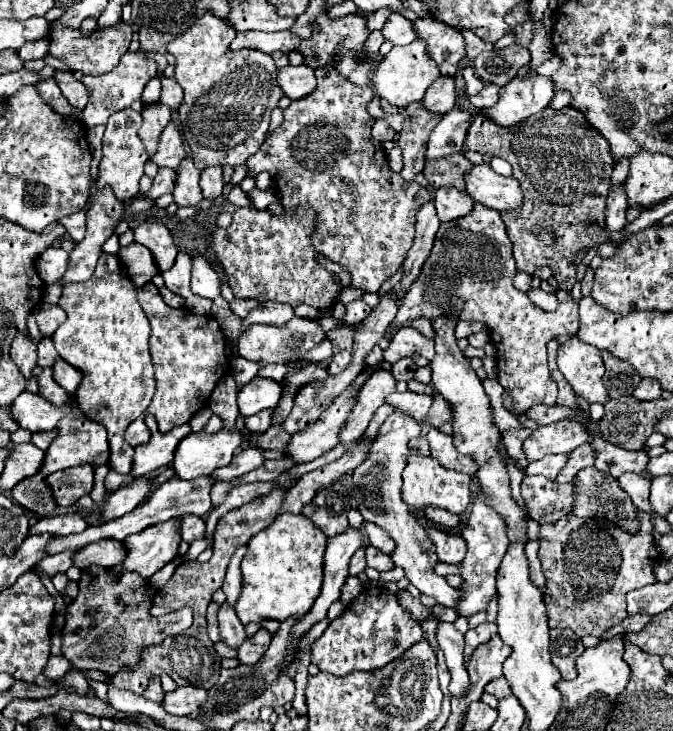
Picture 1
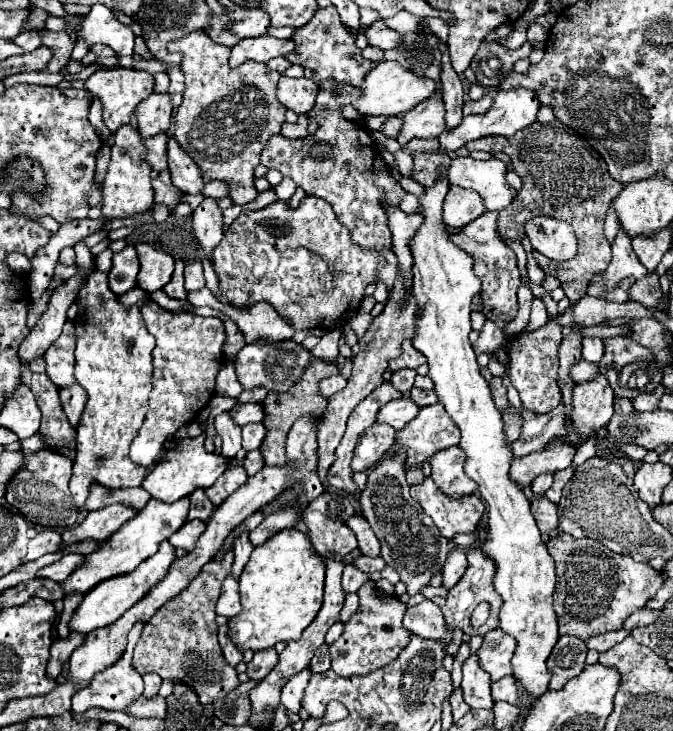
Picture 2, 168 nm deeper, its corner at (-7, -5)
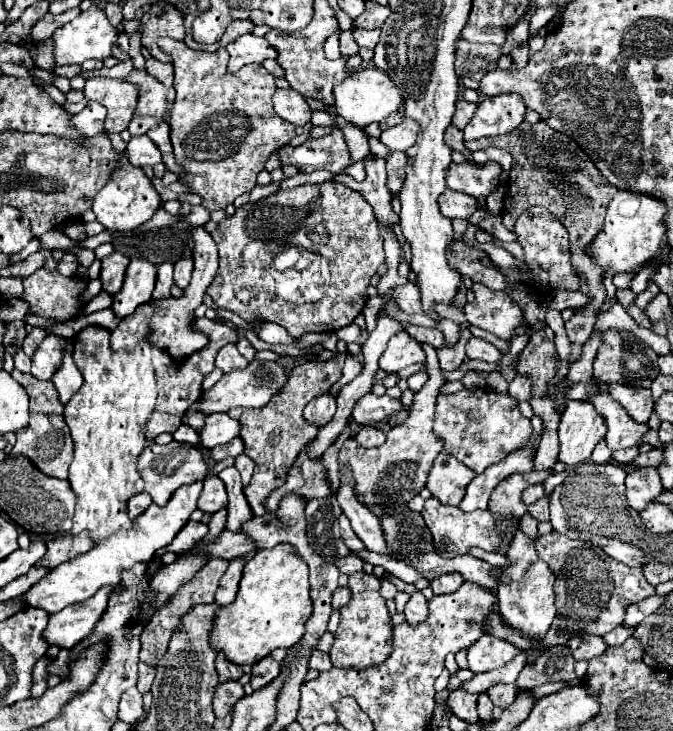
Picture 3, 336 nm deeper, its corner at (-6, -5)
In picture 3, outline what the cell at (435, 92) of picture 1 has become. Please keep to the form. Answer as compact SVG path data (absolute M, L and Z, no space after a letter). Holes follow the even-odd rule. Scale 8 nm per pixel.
M403 117L403 121L391 129L385 129L381 133L381 141L391 149L391 151L407 151L419 133L419 123L411 117Z

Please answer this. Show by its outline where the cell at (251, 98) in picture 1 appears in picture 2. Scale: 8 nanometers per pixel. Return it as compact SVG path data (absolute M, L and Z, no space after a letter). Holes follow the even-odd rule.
M192 31L182 39L168 43L168 51L182 53L182 73L184 73L184 99L174 115L174 139L180 147L194 159L194 163L204 173L204 183L210 179L220 179L228 183L228 197L236 205L246 205L256 199L258 191L254 187L254 169L260 165L260 153L272 135L278 135L284 125L284 105L276 101L276 83L280 79L278 71L270 71L264 63L246 61L238 69L228 67L230 49L216 45L204 31Z

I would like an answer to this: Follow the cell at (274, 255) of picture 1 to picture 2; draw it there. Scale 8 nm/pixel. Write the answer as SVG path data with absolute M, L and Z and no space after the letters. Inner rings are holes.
M304 197L296 209L292 209L288 201L274 201L264 209L244 211L238 219L234 219L212 255L220 291L232 305L242 307L266 301L282 319L290 319L294 329L340 329L346 325L358 313L364 289L370 283L376 283L382 263L384 257L376 255L376 251L364 251L352 243L348 229L340 225L332 205L318 197Z

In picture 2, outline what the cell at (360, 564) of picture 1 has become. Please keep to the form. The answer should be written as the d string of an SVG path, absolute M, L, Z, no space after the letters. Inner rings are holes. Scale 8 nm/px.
M346 565L344 573L342 573L344 593L356 593L366 581L368 581L368 575L366 573L362 573L360 569L356 569L354 565Z

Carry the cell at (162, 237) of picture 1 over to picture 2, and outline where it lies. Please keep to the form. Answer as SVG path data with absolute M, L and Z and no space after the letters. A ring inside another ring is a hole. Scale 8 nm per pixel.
M146 243L136 245L138 261L140 261L140 273L138 273L138 289L146 293L154 293L162 289L174 271L174 259L158 249L152 249Z

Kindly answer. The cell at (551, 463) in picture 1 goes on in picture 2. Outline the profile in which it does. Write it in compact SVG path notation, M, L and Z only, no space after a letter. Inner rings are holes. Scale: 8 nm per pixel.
M546 473L542 477L536 477L536 481L532 481L532 493L534 495L544 495L544 491L552 485L552 475Z

